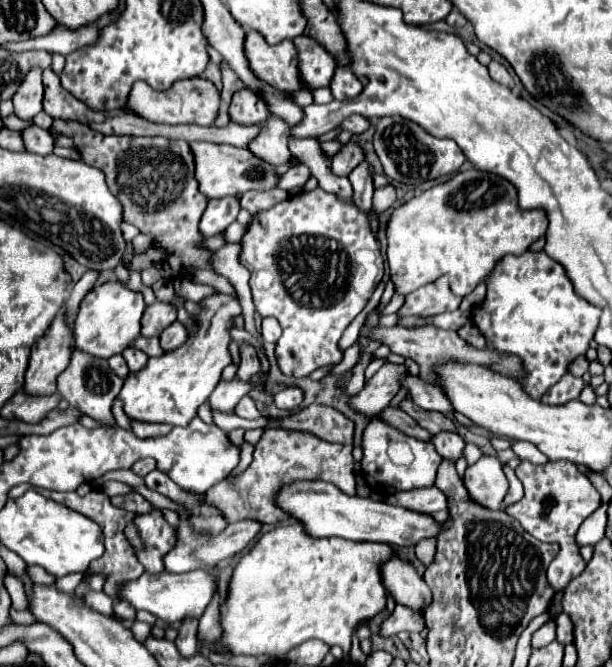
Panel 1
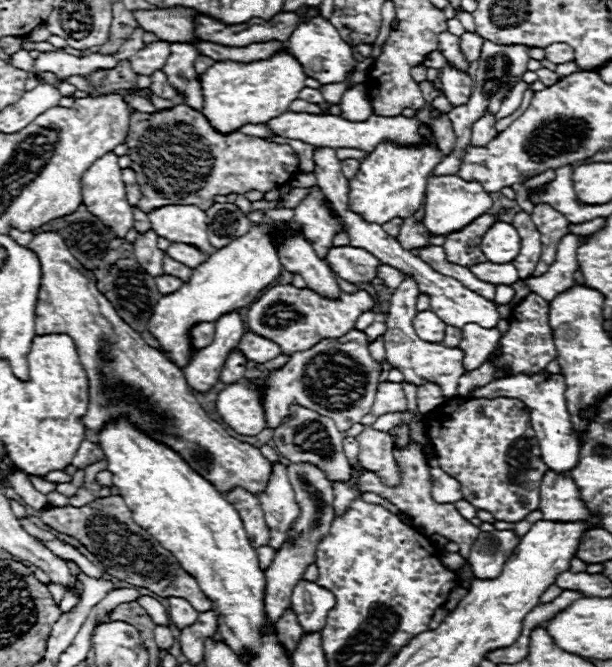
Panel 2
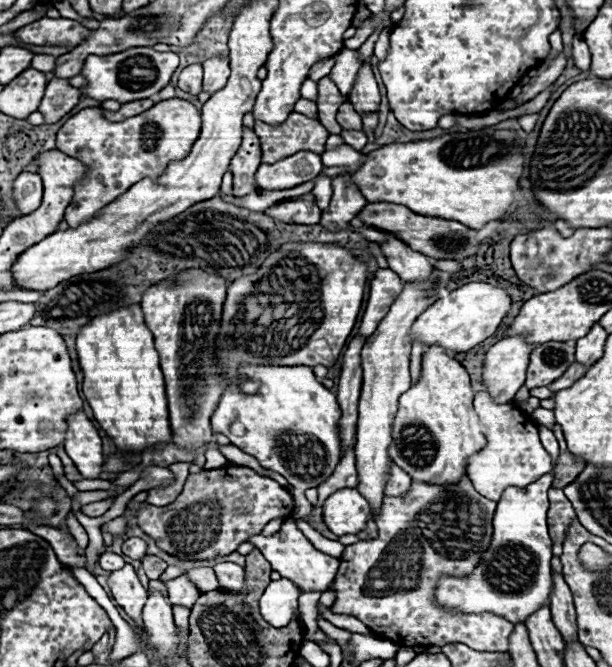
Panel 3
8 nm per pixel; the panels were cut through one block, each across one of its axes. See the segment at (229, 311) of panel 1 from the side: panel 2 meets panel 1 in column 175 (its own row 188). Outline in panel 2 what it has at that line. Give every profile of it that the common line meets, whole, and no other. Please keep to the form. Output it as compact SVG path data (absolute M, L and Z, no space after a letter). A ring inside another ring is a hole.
M422 124L422 136L428 136L430 144L402 146L396 142L380 142L374 152L370 152L360 162L360 172L348 182L350 184L350 208L358 212L366 222L384 224L392 218L408 218L412 216L426 192L428 176L438 162L442 162L444 154L436 146L434 134Z

